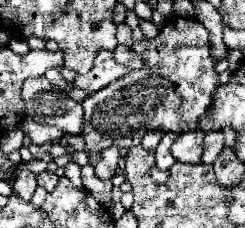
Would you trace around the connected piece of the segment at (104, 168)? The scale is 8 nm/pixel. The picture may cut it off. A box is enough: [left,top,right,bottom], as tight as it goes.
[94,148,120,180]

